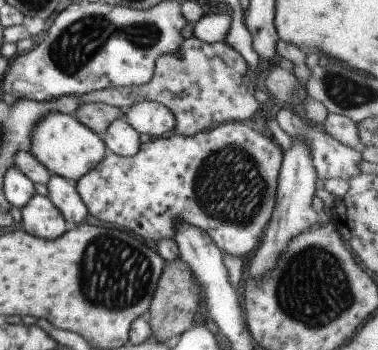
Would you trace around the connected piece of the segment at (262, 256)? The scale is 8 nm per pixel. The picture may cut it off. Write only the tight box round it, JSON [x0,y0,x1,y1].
[247,141,329,279]

